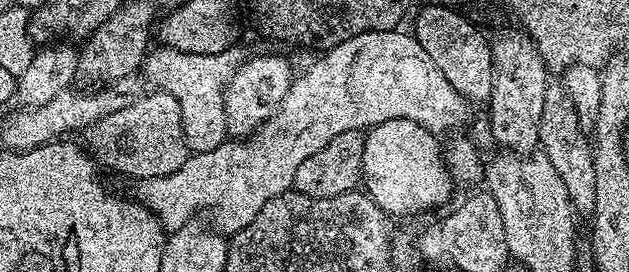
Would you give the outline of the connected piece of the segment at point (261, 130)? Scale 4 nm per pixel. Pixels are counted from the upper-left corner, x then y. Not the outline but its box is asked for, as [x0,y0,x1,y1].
[136,30,469,237]

